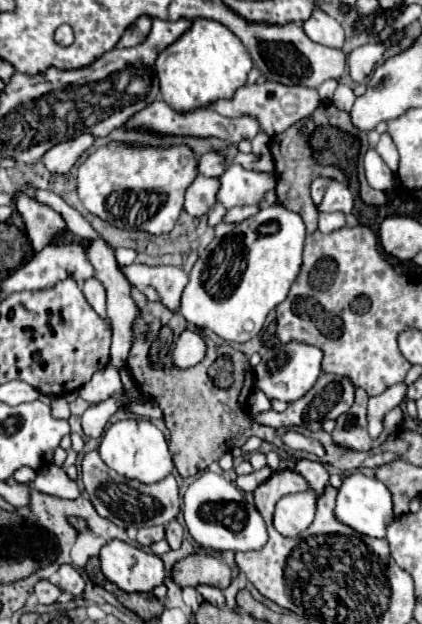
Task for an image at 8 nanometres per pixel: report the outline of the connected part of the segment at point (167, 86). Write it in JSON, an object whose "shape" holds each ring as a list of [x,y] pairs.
{"shape":[[[193,19],[191,27],[175,41],[171,43],[167,49],[163,49],[157,57],[157,75],[159,75],[159,83],[161,83],[161,95],[163,101],[179,111],[189,111],[189,109],[197,109],[197,107],[205,107],[215,99],[229,99],[233,97],[233,93],[243,87],[247,83],[247,73],[251,71],[253,63],[251,57],[247,53],[247,49],[241,45],[239,37],[229,31],[225,25],[221,25],[219,21],[213,19]]]}

